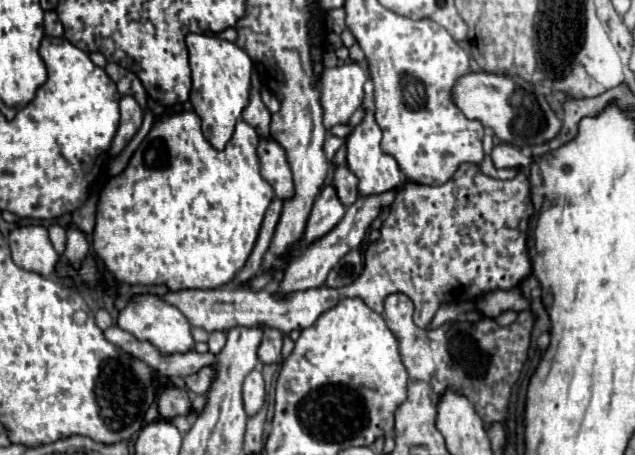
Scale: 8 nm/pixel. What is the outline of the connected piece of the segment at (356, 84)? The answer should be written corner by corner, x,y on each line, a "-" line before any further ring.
346,62
346,64
334,66
334,68
324,68
324,72
320,76
320,94
322,94
320,102
324,108
326,128
332,128
336,124
348,124
350,116
364,102
364,82
366,82
366,72
356,62

